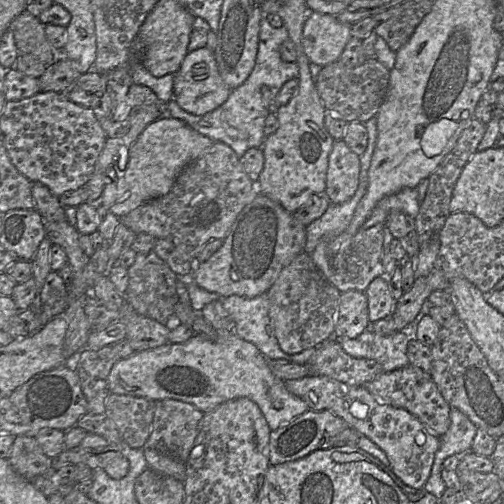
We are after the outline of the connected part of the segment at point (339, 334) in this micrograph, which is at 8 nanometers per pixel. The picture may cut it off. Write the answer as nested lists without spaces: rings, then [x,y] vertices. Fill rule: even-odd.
[[[348,290],[340,293],[334,337],[336,339],[356,338],[368,329],[369,324],[365,292]]]

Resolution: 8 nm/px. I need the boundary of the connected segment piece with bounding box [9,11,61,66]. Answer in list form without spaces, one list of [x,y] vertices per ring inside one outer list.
[[[27,11],[22,12],[10,23],[16,46],[20,54],[28,54],[46,66],[50,66],[60,58],[60,51],[48,41],[45,25],[38,17]]]

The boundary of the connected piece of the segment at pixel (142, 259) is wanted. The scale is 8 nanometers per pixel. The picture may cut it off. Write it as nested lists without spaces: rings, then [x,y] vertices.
[[[152,250],[147,254],[137,254],[135,263],[128,269],[129,286],[125,293],[128,303],[141,316],[166,325],[175,322],[175,306],[179,302],[176,284],[179,277],[165,261]]]

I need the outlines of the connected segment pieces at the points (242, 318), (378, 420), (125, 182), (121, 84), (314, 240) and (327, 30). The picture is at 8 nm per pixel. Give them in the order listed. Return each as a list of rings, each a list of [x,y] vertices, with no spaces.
[[[267,292],[254,298],[232,295],[222,298],[221,302],[235,321],[234,333],[254,344],[268,360],[285,360],[305,365],[315,353],[316,348],[298,354],[286,354],[281,350],[269,317]]]
[[[306,376],[301,379],[284,381],[286,389],[299,397],[308,406],[308,410],[329,411],[345,421],[348,427],[353,428],[359,435],[364,435],[371,440],[387,456],[389,468],[401,482],[414,489],[421,489],[427,482],[435,453],[439,448],[439,437],[432,435],[425,426],[408,411],[402,408],[394,408],[384,404],[372,396],[364,387],[349,386],[343,382],[326,376]]]
[[[160,117],[150,123],[132,144],[124,176],[106,184],[98,205],[105,207],[119,218],[144,203],[165,196],[174,186],[181,171],[202,156],[214,141],[191,128],[182,120]]]
[[[128,65],[109,71],[105,78],[106,90],[93,111],[107,138],[128,132],[133,108],[161,102],[150,88],[133,81]]]
[[[372,117],[364,123],[368,133],[368,144],[360,156],[359,184],[355,194],[348,201],[330,203],[324,214],[306,227],[306,244],[304,252],[311,255],[322,240],[331,240],[341,234],[349,225],[357,204],[366,194],[368,188],[368,169],[377,140],[377,118]]]
[[[309,12],[304,23],[301,44],[309,62],[324,67],[338,61],[347,42],[351,39],[351,26],[340,22],[336,16]]]

